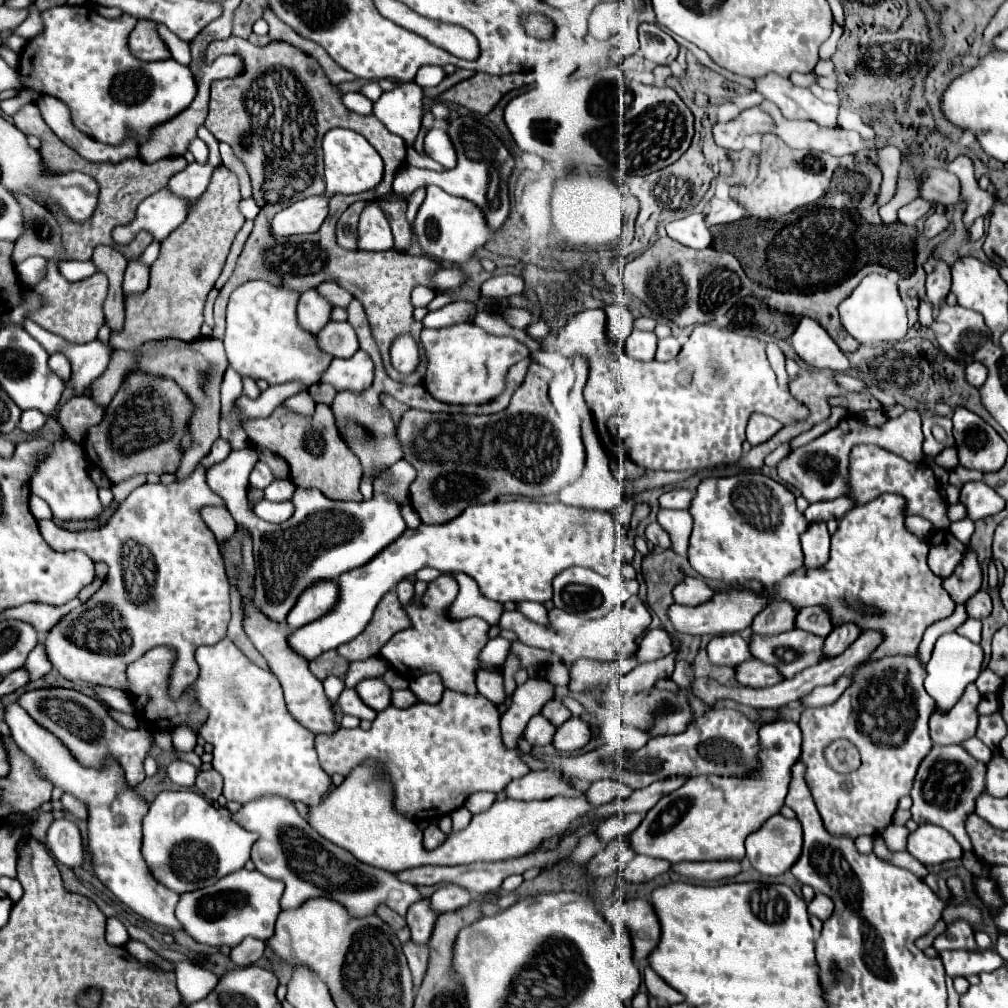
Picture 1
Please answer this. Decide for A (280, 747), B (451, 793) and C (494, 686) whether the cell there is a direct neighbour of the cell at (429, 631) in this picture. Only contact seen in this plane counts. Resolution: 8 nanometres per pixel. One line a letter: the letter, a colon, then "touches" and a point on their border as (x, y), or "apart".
A: apart
B: touches (461, 693)
C: touches (474, 680)

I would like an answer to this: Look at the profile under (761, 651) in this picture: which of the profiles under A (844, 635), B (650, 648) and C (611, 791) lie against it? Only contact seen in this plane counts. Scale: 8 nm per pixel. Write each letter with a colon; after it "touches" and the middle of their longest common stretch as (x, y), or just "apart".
A: touches (822, 649)
B: apart
C: apart

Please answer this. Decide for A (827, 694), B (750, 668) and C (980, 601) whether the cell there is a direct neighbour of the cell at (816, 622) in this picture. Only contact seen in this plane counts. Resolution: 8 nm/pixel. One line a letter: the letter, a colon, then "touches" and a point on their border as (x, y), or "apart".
A: apart
B: apart
C: apart

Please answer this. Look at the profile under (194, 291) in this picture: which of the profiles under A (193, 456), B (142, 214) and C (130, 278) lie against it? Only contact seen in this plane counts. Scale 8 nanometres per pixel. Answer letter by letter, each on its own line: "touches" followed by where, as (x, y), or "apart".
A: touches (155, 340)
B: touches (176, 227)
C: touches (145, 290)

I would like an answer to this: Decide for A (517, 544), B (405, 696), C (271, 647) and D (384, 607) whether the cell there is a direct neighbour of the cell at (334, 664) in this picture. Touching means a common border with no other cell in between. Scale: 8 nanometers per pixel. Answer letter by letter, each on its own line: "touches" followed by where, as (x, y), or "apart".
A: touches (322, 653)
B: apart
C: touches (313, 673)
D: touches (341, 656)

